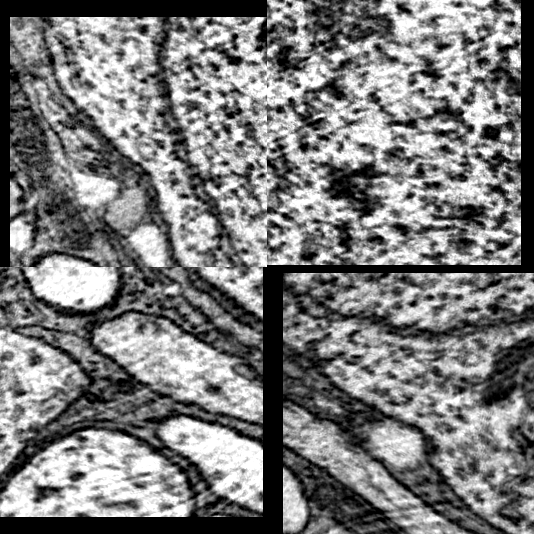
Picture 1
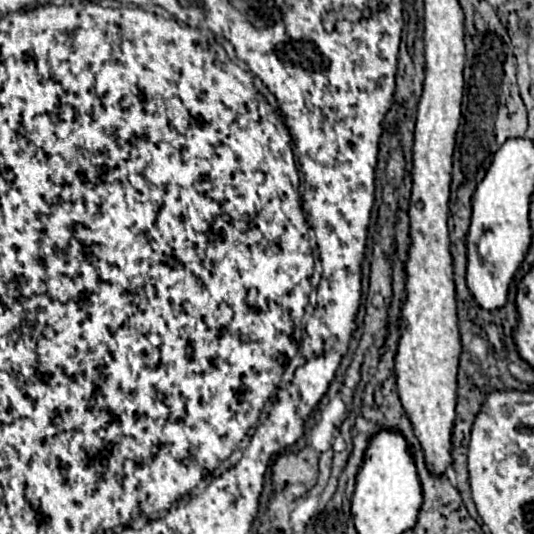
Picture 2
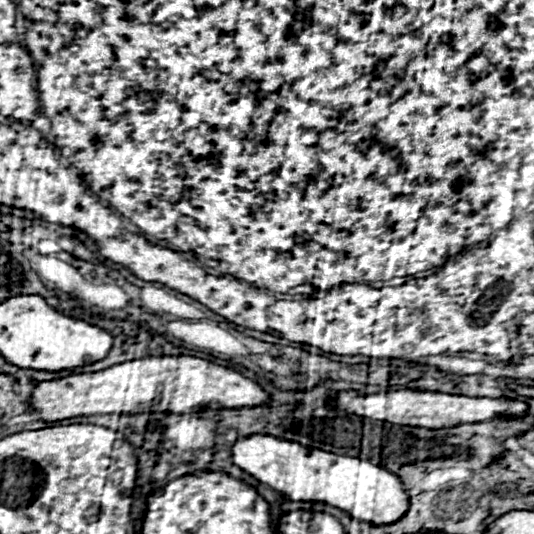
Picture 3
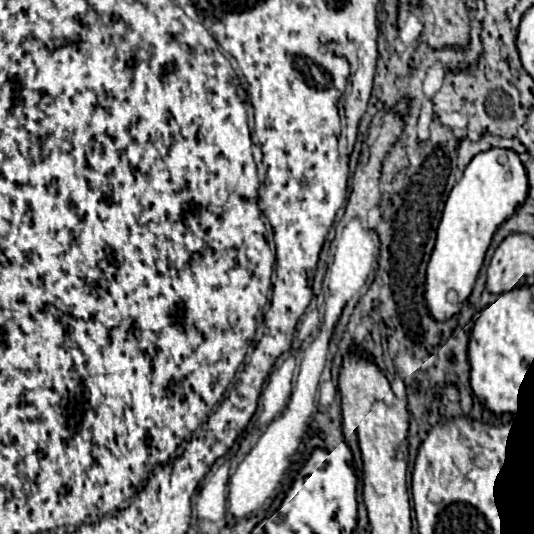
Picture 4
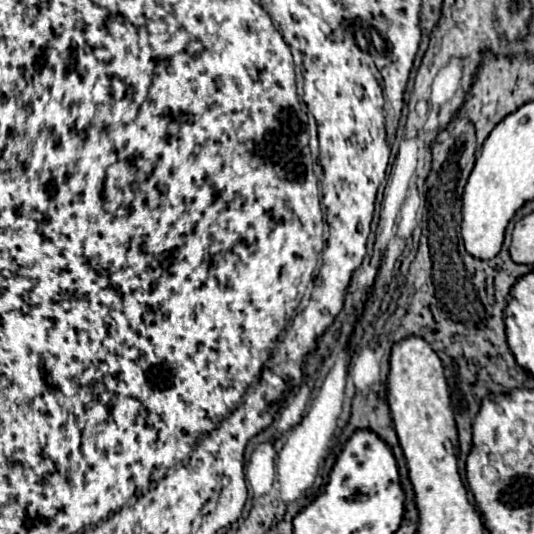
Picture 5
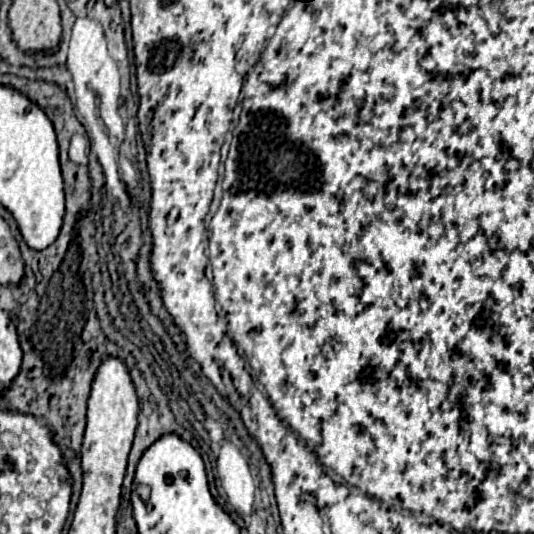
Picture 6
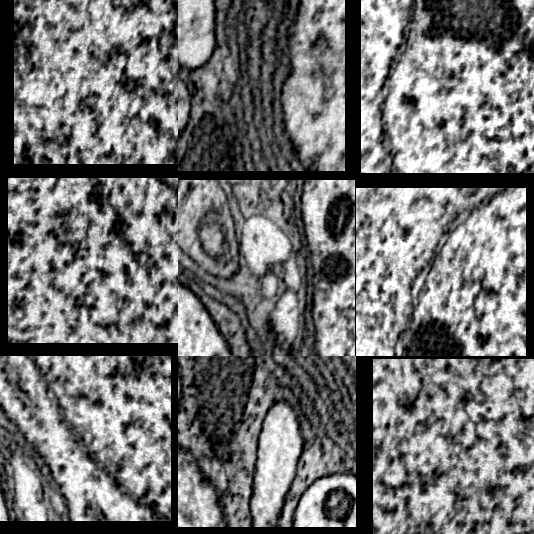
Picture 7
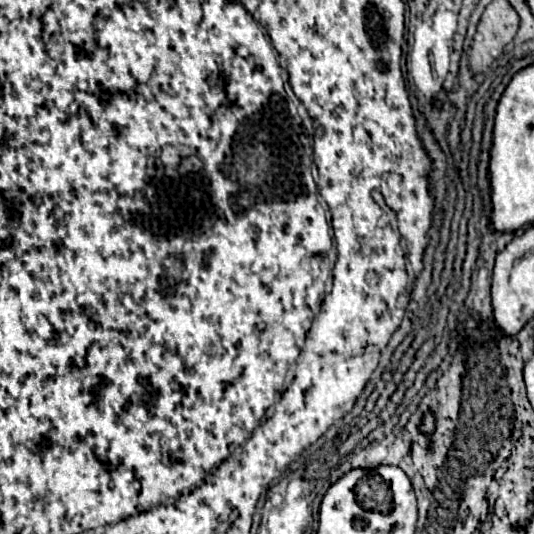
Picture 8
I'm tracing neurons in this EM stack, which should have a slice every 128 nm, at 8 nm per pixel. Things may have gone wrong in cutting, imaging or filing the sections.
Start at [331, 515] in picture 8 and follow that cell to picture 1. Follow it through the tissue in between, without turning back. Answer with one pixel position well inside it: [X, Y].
[69, 271]

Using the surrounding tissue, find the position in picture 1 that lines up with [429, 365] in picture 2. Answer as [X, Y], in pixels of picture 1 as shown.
[129, 348]

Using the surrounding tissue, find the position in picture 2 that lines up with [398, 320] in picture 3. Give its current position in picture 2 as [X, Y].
[346, 148]

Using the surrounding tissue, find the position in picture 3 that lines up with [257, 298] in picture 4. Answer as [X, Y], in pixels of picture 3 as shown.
[257, 286]

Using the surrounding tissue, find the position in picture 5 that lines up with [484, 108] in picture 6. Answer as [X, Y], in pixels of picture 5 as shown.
[45, 110]

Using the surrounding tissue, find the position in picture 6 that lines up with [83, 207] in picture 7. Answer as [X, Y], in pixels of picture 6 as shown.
[440, 363]

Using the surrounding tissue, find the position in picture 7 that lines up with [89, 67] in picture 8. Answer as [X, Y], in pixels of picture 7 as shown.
[467, 455]

